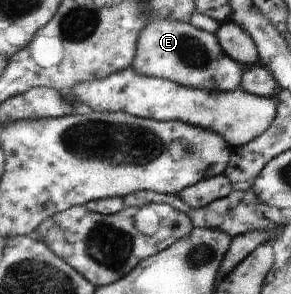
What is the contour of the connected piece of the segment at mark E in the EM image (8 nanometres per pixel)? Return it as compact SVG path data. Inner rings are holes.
M152 20L145 24L132 66L142 76L171 80L206 92L236 91L244 76L244 66L224 51L215 34L175 20Z

